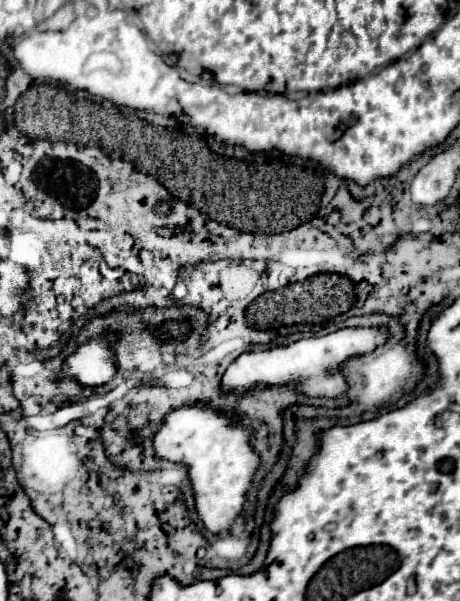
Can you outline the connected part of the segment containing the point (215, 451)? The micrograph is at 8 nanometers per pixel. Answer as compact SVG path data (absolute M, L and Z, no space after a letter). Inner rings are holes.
M193 405L175 409L165 417L163 427L155 435L155 451L169 461L189 465L189 477L195 489L195 505L203 525L211 533L225 533L243 511L245 493L253 477L253 451L231 451L239 447L243 437L249 443L247 429L233 423L231 417L209 409L207 405Z

